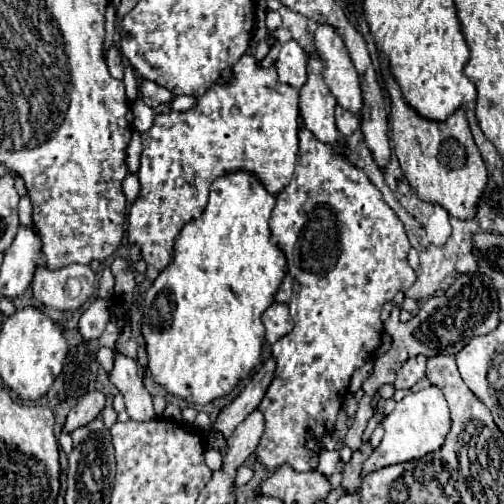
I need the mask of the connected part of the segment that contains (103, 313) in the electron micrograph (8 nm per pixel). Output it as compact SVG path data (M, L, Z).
M95 299L95 301L87 307L87 311L81 315L79 325L77 325L79 333L83 335L83 339L89 341L89 339L101 337L105 325L107 325L109 319L111 319L111 309L109 309L109 305L111 305L111 303L109 303L107 299Z

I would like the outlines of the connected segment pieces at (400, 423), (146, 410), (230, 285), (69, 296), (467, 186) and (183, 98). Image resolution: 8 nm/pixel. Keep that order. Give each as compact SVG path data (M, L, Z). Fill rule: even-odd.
M431 385L431 387L421 389L417 393L405 395L401 401L397 401L395 409L383 419L383 429L385 429L383 441L371 453L371 457L365 461L363 475L377 471L381 467L387 467L387 465L405 463L405 461L419 459L427 453L437 451L445 443L445 437L449 433L449 423L451 423L449 407L447 407L445 395L441 393L439 387Z
M115 353L115 365L109 373L109 379L115 383L115 387L123 393L127 413L135 421L153 421L153 403L149 391L143 387L141 379L137 377L137 365L133 359Z
M237 171L237 173L229 173L225 177L219 177L213 185L211 185L211 193L209 193L209 203L203 211L203 215L199 219L189 221L183 231L179 233L177 241L175 241L175 251L173 251L173 261L161 271L161 275L155 279L155 283L151 285L151 289L145 293L143 299L143 337L145 337L145 347L147 347L147 369L151 373L151 377L155 379L155 383L159 383L161 387L165 387L167 393L177 395L189 403L195 405L203 405L203 403L211 403L213 399L225 397L233 391L233 387L245 379L251 369L259 363L261 357L261 347L265 341L265 327L261 323L261 315L263 311L273 303L275 291L279 289L283 277L285 277L285 255L279 247L275 247L271 243L271 231L269 231L269 217L271 211L275 207L275 197L269 195L265 191L265 187L257 181L255 175L245 173L245 171Z
M41 265L31 283L33 297L57 311L75 311L95 293L95 273L89 265L67 265L49 271Z
M387 75L387 91L391 95L391 139L393 139L393 145L395 145L399 165L401 165L409 185L417 193L417 197L421 201L441 205L443 209L449 211L449 215L453 215L457 219L473 219L473 215L477 213L477 203L479 203L479 199L485 191L485 185L487 185L487 169L485 169L481 153L479 153L479 149L477 149L477 145L471 137L465 111L457 109L447 121L429 121L429 119L419 117L403 101L401 89L391 75Z
M177 95L169 105L173 111L187 111L189 107L195 107L197 99L191 97L191 95Z

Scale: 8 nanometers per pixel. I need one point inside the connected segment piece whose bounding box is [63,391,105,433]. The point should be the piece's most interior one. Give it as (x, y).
(88, 408)

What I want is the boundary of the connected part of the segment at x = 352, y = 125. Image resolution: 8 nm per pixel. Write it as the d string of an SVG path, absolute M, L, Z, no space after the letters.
M341 105L335 107L335 125L337 125L337 129L339 129L341 135L349 137L355 129L359 129L359 121L357 119L359 119L357 115L353 115L351 111L343 109Z

